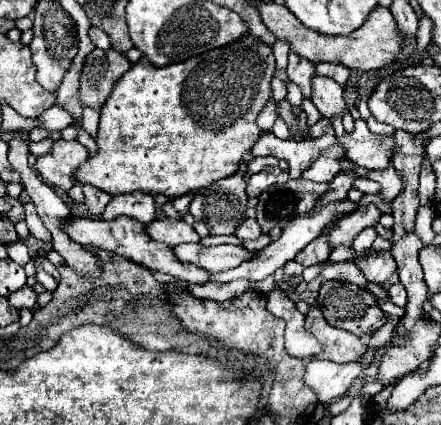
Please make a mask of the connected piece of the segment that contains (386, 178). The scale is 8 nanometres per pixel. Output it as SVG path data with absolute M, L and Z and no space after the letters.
M347 159L341 161L342 170L351 170L354 177L377 181L377 183L381 185L381 191L379 191L377 195L379 195L379 199L383 199L385 203L393 203L393 199L401 193L403 183L401 183L401 179L399 179L399 175L397 175L397 171L395 171L393 165L389 165L389 167L383 169L383 171L365 169L359 166L352 167L352 165L353 164Z

